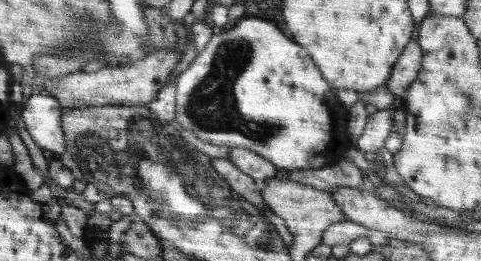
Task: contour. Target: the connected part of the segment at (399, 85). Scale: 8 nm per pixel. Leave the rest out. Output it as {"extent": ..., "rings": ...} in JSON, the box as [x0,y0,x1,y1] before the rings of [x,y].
{"extent":[388,41,423,95],"rings":[[[412,41],[404,47],[399,62],[395,64],[388,80],[388,90],[394,95],[402,95],[405,88],[415,81],[416,75],[423,68],[423,49],[418,41]]]}

